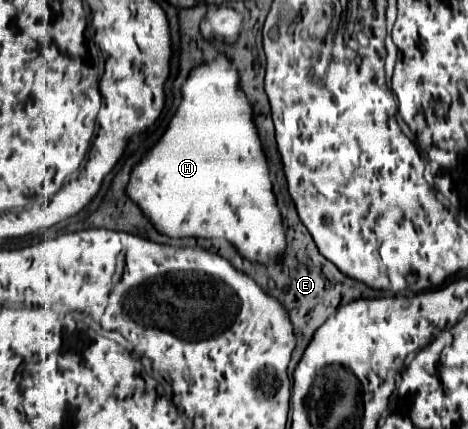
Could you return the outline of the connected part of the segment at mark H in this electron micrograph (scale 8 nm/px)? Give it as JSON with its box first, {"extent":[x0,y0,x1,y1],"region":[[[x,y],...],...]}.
{"extent":[127,56,285,264],"region":[[[217,56],[213,58],[213,62],[209,64],[203,64],[203,66],[197,66],[193,68],[193,72],[189,74],[189,78],[185,80],[183,84],[183,100],[181,100],[181,106],[177,110],[177,114],[171,118],[165,134],[161,136],[161,140],[147,152],[147,156],[133,168],[133,174],[131,174],[131,180],[127,184],[127,194],[133,202],[139,204],[139,208],[145,212],[145,216],[155,224],[155,228],[169,236],[169,238],[185,238],[185,236],[193,236],[193,238],[225,238],[229,240],[233,246],[237,246],[237,250],[247,258],[247,260],[253,260],[253,262],[263,262],[263,264],[269,264],[269,262],[275,262],[277,256],[283,252],[285,248],[285,232],[283,232],[283,226],[281,226],[281,214],[279,214],[279,208],[277,208],[277,202],[275,202],[275,196],[273,196],[273,190],[271,190],[271,180],[269,180],[269,170],[267,170],[267,158],[263,154],[263,148],[261,148],[261,142],[257,138],[257,128],[253,124],[253,110],[251,110],[251,102],[247,100],[247,96],[239,90],[239,74],[237,70],[233,68],[233,64],[229,60],[225,60],[225,56]]]}

